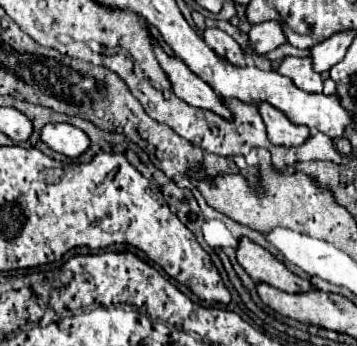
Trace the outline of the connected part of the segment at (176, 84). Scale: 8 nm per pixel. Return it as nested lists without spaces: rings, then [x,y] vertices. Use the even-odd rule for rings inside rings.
[[[156,38],[152,40],[152,44],[154,44],[156,60],[162,66],[162,70],[166,72],[166,76],[172,84],[172,90],[180,100],[184,100],[196,108],[212,110],[214,114],[218,114],[226,120],[232,120],[230,108],[224,104],[224,100],[204,80],[200,80],[194,72],[190,72],[190,68],[182,60],[168,56]]]

